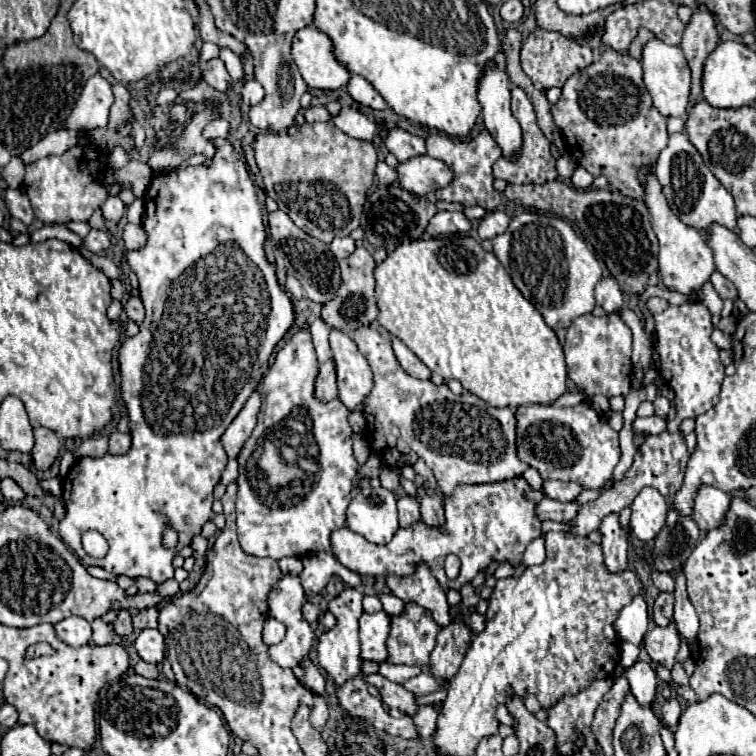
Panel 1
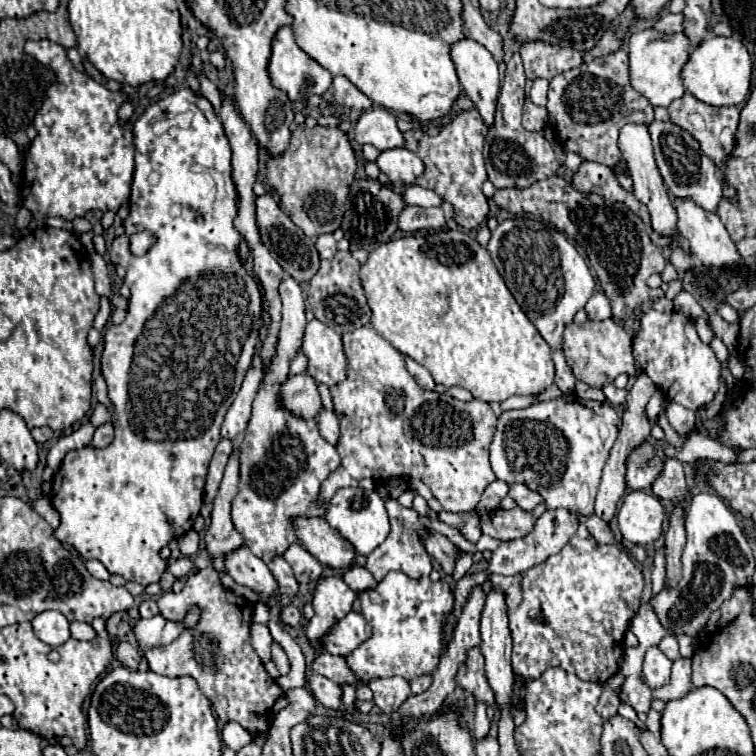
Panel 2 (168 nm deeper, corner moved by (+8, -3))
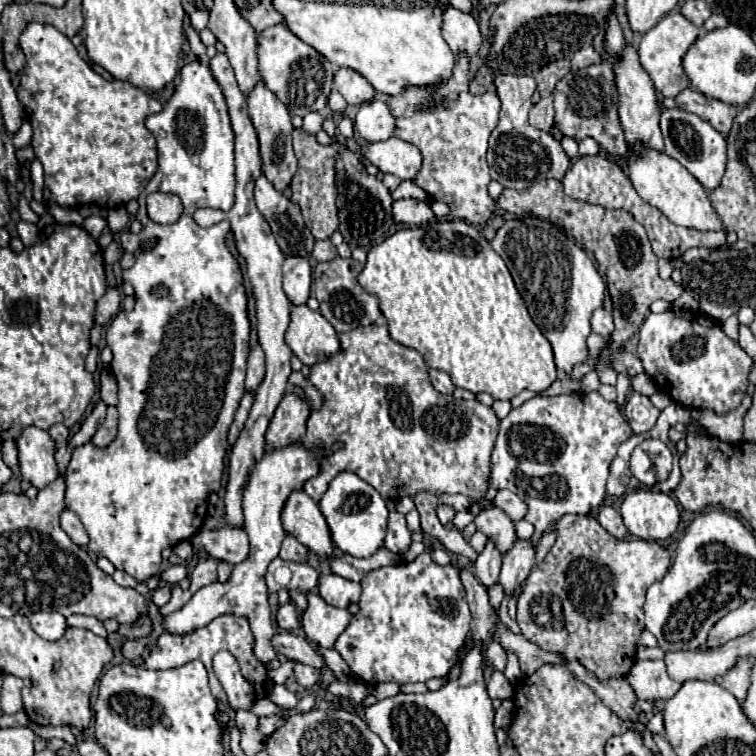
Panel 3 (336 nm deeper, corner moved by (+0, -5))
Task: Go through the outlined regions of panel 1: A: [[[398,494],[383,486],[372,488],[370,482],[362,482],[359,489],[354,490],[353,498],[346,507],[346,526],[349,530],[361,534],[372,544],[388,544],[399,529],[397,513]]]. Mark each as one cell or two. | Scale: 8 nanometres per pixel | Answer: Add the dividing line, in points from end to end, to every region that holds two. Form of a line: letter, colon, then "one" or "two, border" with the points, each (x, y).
A: one

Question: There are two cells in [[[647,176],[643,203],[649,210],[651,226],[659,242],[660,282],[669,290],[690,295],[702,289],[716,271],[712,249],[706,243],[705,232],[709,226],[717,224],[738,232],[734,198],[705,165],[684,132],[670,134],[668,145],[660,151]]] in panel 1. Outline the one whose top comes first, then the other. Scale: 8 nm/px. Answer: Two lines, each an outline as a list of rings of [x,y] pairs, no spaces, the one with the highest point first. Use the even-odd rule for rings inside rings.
[[[676,132],[668,137],[668,145],[660,151],[653,167],[660,184],[663,186],[668,205],[687,226],[706,232],[713,224],[726,226],[733,232],[738,232],[737,212],[732,194],[724,188],[720,180],[714,176],[700,152],[689,141],[687,133]]]
[[[653,168],[648,172],[648,182],[645,184],[643,203],[649,210],[651,226],[659,242],[657,258],[659,262],[659,277],[662,286],[678,293],[690,295],[693,291],[702,289],[716,271],[712,249],[706,243],[705,232],[692,229],[677,217],[674,209],[668,205],[663,186],[660,184]]]

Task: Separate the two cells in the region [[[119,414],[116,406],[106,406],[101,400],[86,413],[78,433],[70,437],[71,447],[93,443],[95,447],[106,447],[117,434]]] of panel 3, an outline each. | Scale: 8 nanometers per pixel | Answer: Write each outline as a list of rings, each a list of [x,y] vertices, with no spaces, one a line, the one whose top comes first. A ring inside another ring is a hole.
[[[100,400],[86,413],[78,433],[69,438],[69,445],[75,448],[91,442],[92,436],[94,436],[98,427],[104,423],[105,415],[107,415],[107,406]]]
[[[107,406],[107,415],[105,415],[104,423],[98,427],[91,443],[95,447],[106,447],[114,441],[117,434],[117,425],[119,414],[116,406]]]

